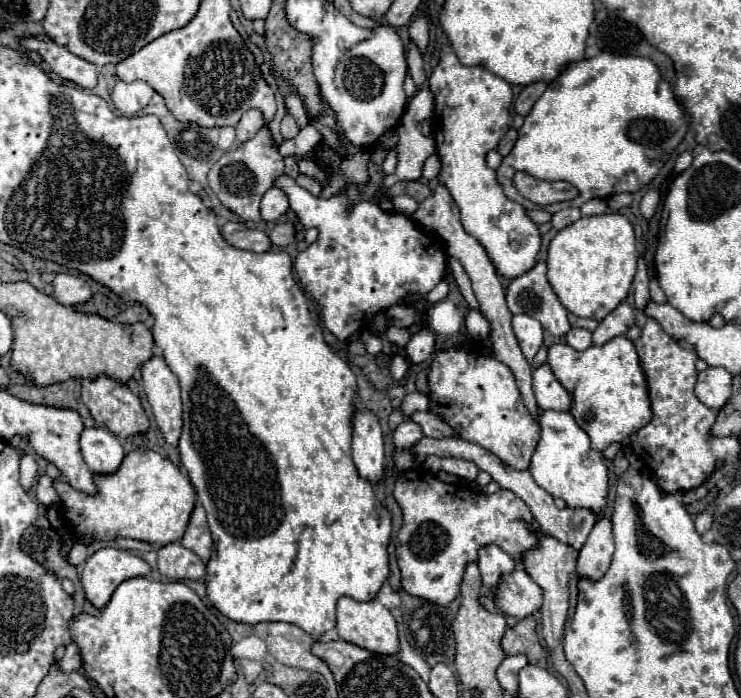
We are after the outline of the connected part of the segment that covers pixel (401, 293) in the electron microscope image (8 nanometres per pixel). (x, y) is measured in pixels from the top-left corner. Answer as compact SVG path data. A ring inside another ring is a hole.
M281 174L275 178L275 186L281 188L295 214L299 216L301 224L305 228L319 228L319 240L313 242L305 252L299 252L295 260L295 272L299 276L301 286L305 292L309 292L323 310L323 324L341 340L345 342L347 336L351 336L357 330L364 330L373 314L379 310L387 310L393 304L401 304L407 292L419 292L427 294L433 290L445 276L445 252L435 236L421 230L411 218L399 212L383 212L377 204L371 200L357 202L351 210L347 206L347 194L341 192L329 200L321 200L311 196L305 188L299 188L293 178L287 174Z

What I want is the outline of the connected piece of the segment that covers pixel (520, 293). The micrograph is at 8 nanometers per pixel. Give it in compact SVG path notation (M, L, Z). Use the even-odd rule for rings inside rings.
M539 262L523 276L511 280L507 288L507 306L513 314L533 316L553 336L565 336L571 330L567 310L555 296L545 274L547 266Z

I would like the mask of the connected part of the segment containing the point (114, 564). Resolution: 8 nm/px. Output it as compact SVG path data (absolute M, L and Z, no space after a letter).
M101 548L87 558L81 572L81 584L87 600L103 610L123 580L147 576L149 572L149 564L135 554L121 548Z

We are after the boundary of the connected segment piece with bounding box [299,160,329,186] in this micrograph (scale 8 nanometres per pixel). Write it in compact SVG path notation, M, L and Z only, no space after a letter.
M301 160L299 162L299 170L301 170L301 174L307 174L307 176L311 176L311 178L315 178L317 182L321 182L321 186L325 186L325 184L329 184L329 178L327 178L327 174L315 164L315 162L307 162L307 160Z

